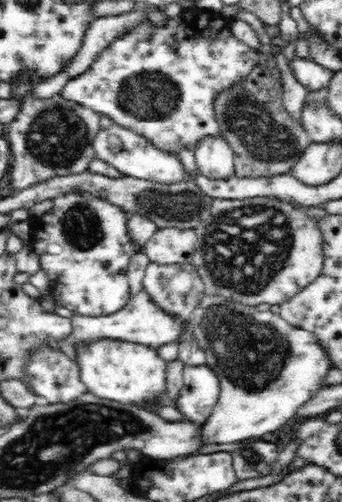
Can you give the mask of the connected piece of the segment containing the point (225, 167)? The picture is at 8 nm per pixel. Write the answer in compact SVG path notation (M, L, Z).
M203 135L194 147L195 163L209 177L227 177L234 173L236 156L231 145L219 135Z

